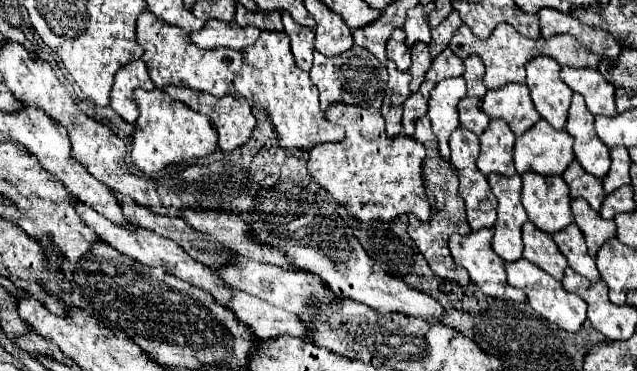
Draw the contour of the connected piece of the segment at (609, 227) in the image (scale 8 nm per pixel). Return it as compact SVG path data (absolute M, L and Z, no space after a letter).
M572 199L572 213L576 217L576 225L584 233L590 257L596 257L598 249L612 237L616 237L616 223L606 221L594 211L584 199Z

